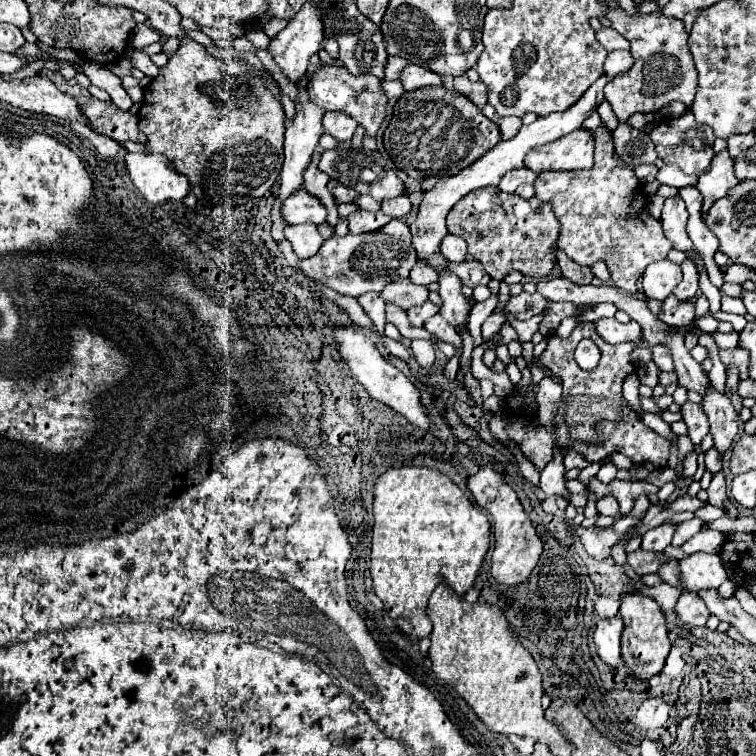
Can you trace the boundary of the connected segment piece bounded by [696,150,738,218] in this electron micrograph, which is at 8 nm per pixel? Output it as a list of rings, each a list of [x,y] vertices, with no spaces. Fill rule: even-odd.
[[[724,152],[716,154],[712,160],[712,166],[706,174],[700,176],[698,180],[698,190],[702,192],[704,200],[702,200],[702,218],[706,218],[710,206],[728,194],[728,190],[732,186],[736,186],[738,180],[734,178],[734,168],[732,168],[732,158]]]

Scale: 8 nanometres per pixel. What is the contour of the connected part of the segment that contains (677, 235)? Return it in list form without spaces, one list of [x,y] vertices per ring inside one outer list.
[[[680,196],[668,198],[664,202],[662,218],[660,218],[664,234],[674,244],[676,250],[694,252],[694,246],[692,246],[692,242],[688,240],[688,234],[686,234],[686,220],[688,220],[688,212],[686,212],[686,206],[680,200]]]

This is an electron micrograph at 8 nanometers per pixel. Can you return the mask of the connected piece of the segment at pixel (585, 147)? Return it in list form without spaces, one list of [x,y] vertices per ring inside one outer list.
[[[578,128],[574,134],[532,148],[524,166],[538,172],[544,170],[580,170],[594,164],[594,138],[588,130]]]

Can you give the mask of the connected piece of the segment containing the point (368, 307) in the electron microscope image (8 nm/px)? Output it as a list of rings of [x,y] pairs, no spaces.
[[[370,292],[370,294],[362,294],[362,296],[358,298],[358,302],[360,302],[360,306],[364,308],[364,312],[370,316],[374,328],[376,328],[380,334],[384,334],[384,324],[386,324],[386,320],[384,320],[384,302],[382,302],[382,298],[380,298],[378,294]]]

